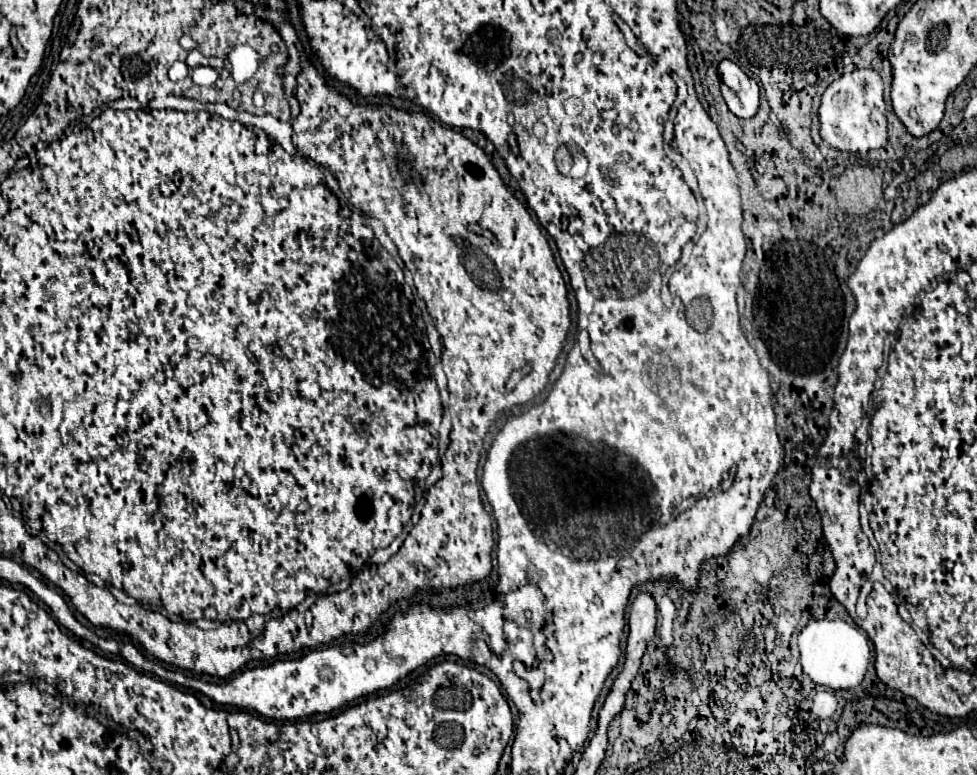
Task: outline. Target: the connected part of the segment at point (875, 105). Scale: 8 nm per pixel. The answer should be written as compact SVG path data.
M854 70L834 80L822 94L820 108L822 140L842 152L868 152L886 144L886 108L883 81L874 70Z

